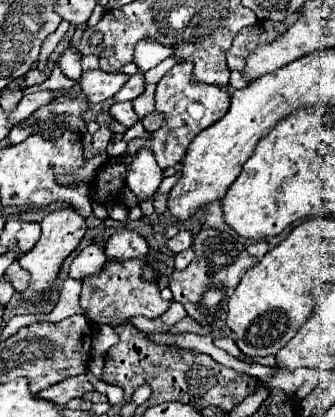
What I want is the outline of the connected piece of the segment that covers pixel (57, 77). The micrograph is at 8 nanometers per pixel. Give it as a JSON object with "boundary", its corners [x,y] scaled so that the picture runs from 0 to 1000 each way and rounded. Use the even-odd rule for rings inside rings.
{"boundary":[[[164,161],[149,185],[134,192],[119,204],[104,204],[90,211],[78,211],[69,216],[72,228],[87,223],[104,223],[110,218],[134,216],[134,213],[152,213],[152,216],[188,216],[188,213],[209,213],[224,197],[188,180],[176,161]]]}

